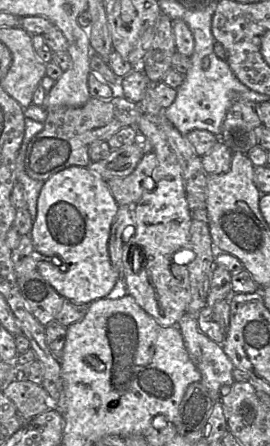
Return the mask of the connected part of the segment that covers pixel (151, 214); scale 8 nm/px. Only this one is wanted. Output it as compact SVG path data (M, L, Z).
M145 113L139 119L136 129L140 138L146 137L152 144L157 157L157 166L151 181L146 185L145 193L133 206L136 231L131 238L131 245L137 245L142 249L144 265L139 272L134 272L128 255L123 255L123 286L124 290L158 324L163 327L177 326L181 317L187 312L191 290L188 266L175 264L172 258L175 249L192 250L190 241L192 212L186 197L181 166L164 133L155 120Z

